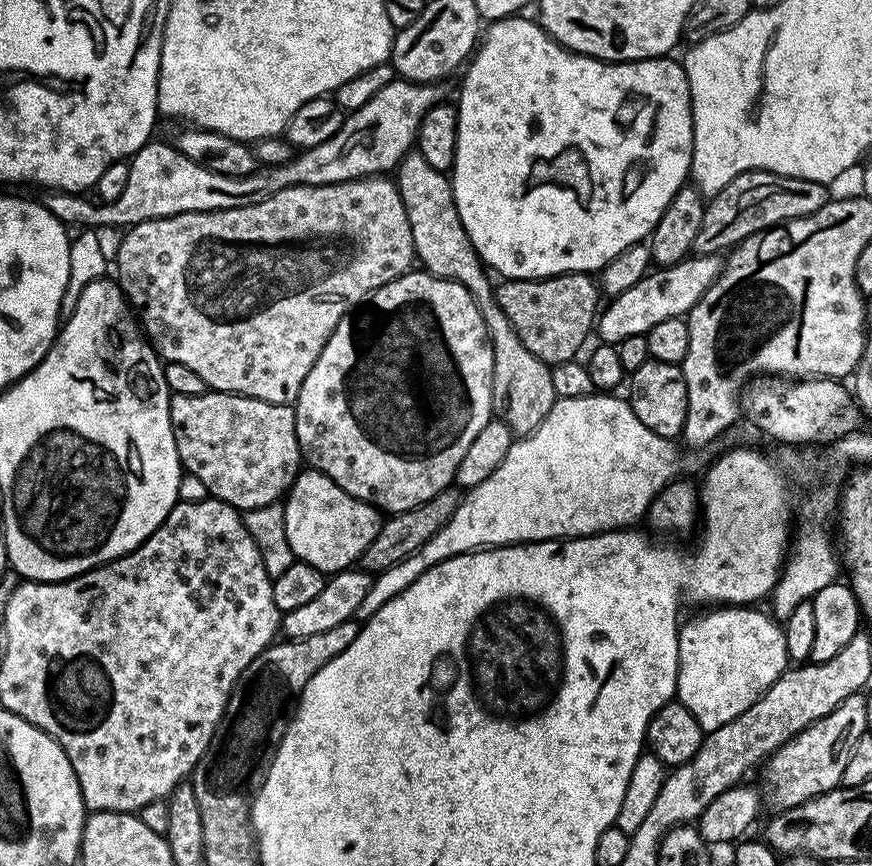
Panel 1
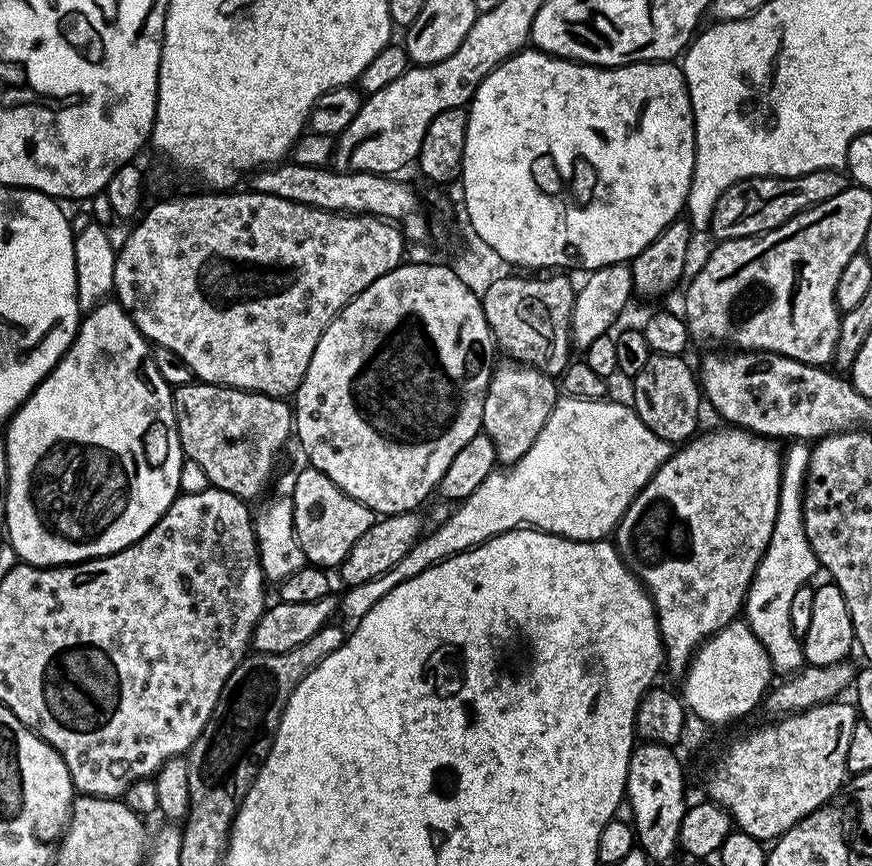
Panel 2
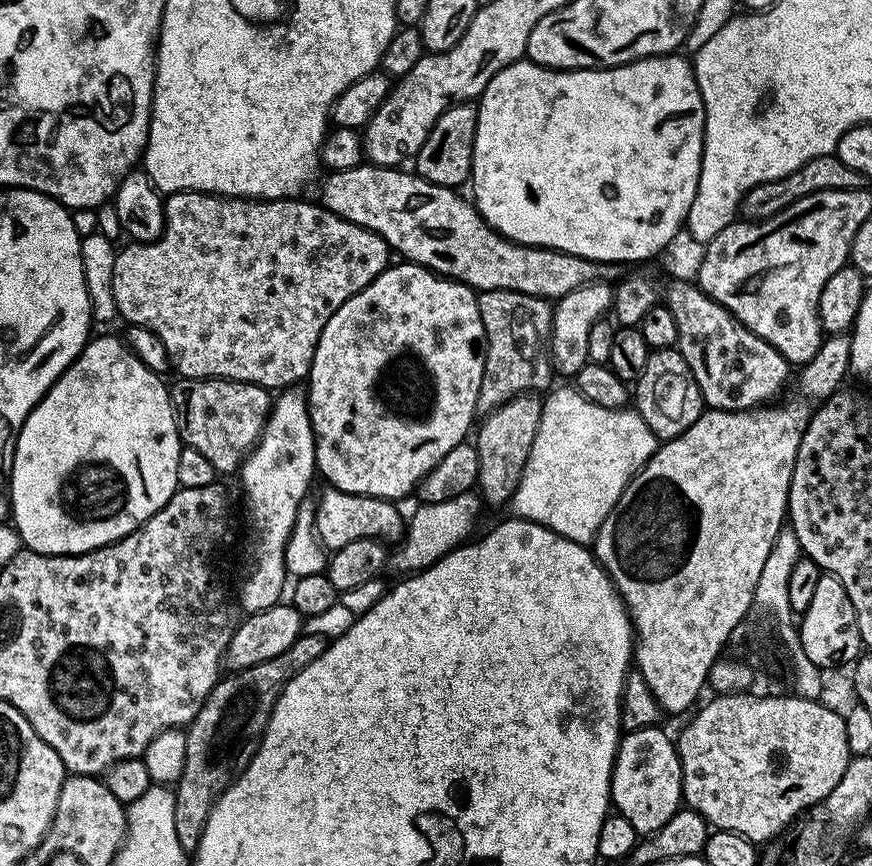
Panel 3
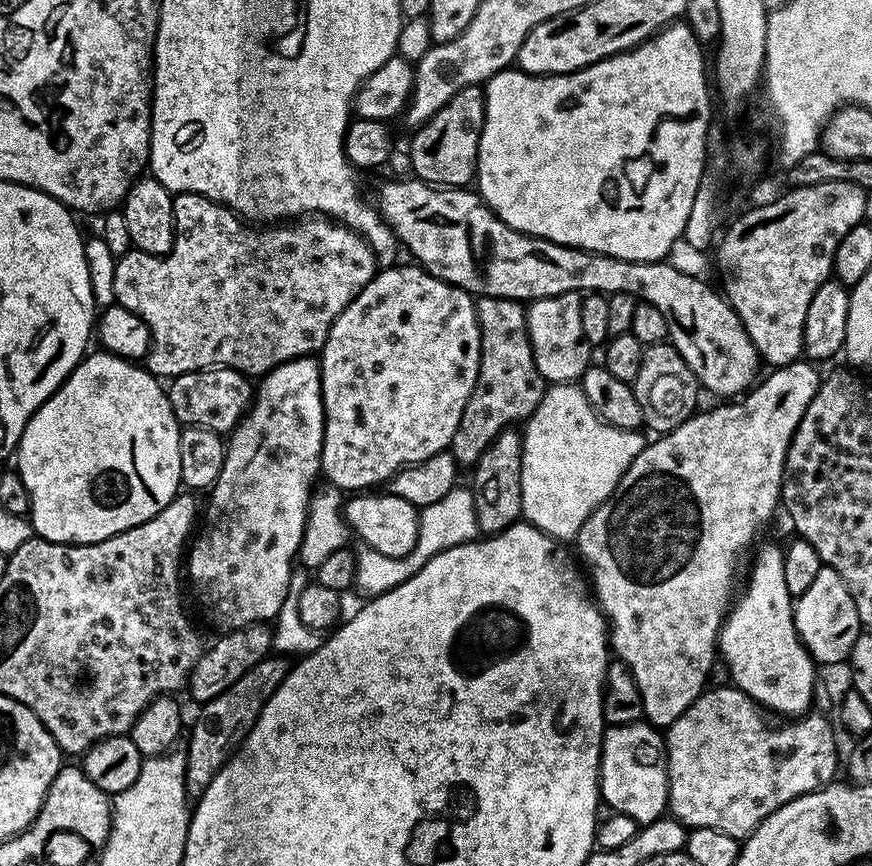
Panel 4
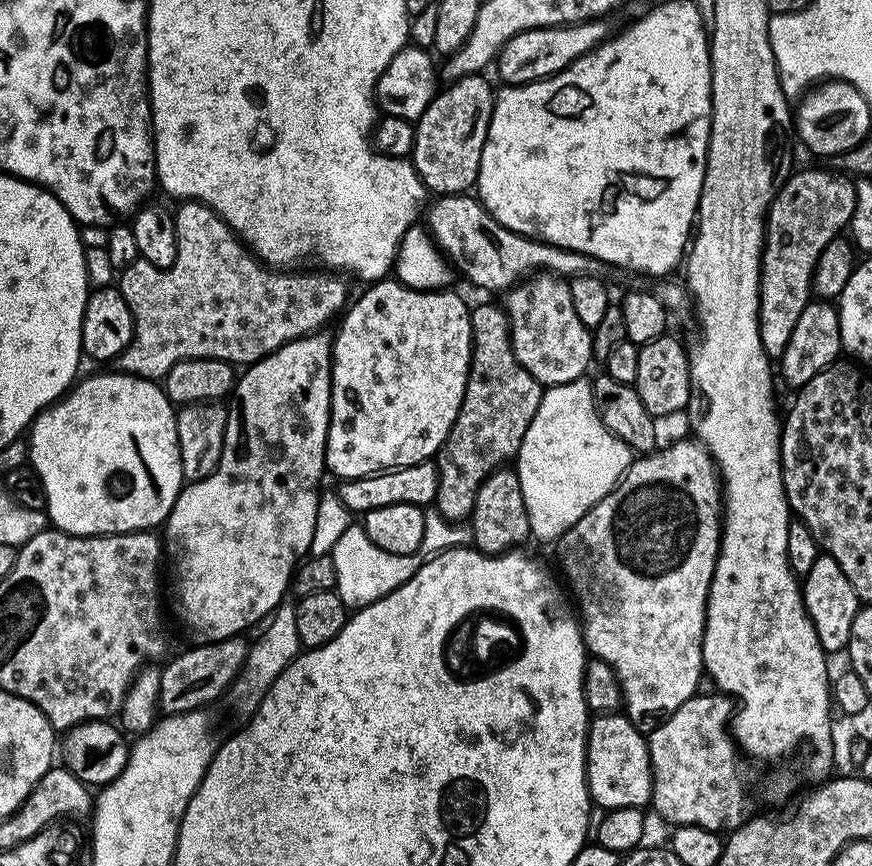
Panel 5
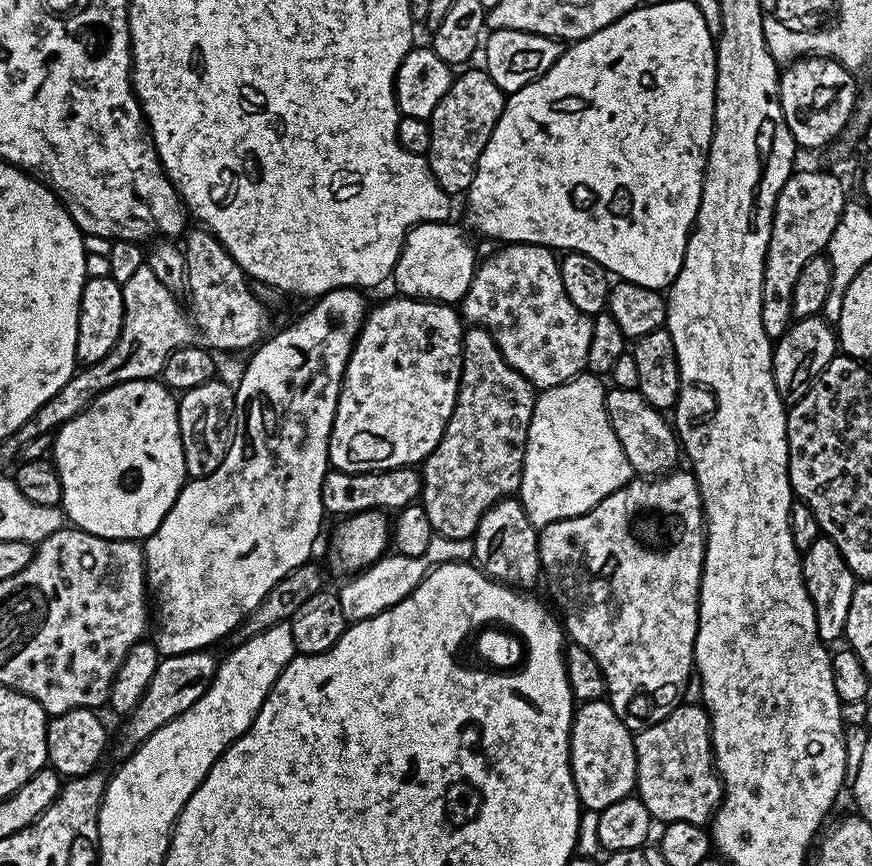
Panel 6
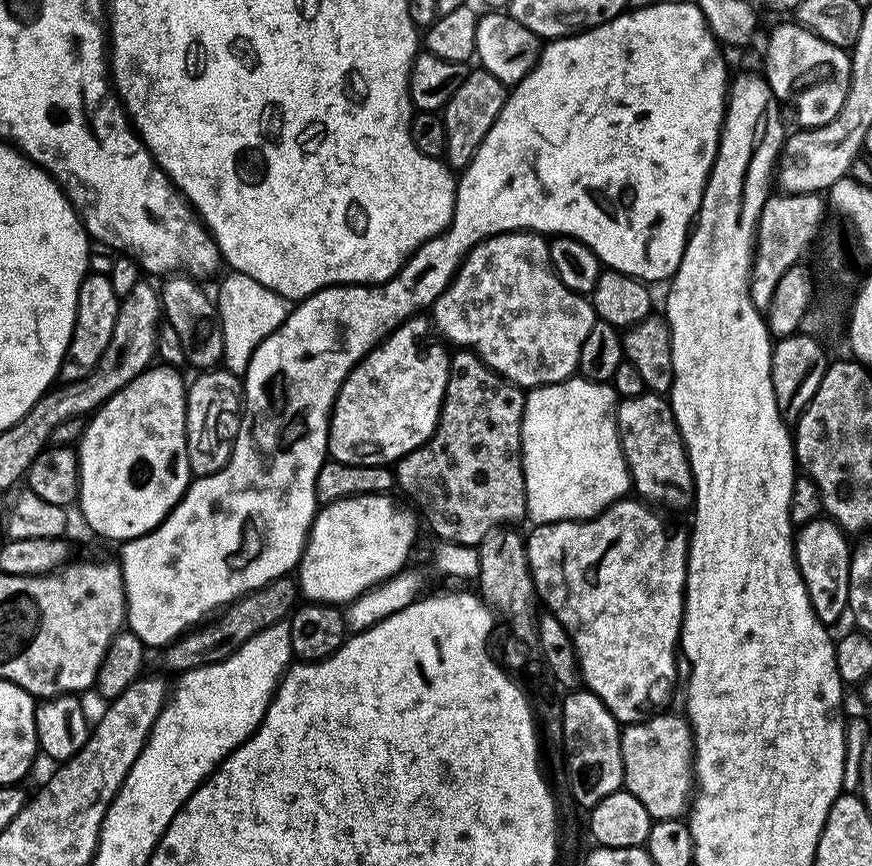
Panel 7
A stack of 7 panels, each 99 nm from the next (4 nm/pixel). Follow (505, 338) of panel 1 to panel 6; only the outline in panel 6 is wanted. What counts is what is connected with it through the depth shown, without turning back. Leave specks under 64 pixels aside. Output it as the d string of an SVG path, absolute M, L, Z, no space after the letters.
M509 498L494 502L494 506L490 506L486 514L482 514L476 534L470 541L470 552L476 567L491 580L498 580L501 584L517 590L532 590L528 588L534 587L536 580L538 584L541 579L538 530L530 522L519 499Z

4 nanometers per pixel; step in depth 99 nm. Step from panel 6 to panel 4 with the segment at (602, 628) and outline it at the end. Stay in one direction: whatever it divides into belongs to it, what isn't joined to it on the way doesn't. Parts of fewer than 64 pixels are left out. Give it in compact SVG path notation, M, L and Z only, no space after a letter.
M804 358L781 368L772 368L768 377L765 375L751 391L735 402L725 403L728 404L725 407L712 408L706 412L702 410L693 413L690 419L674 430L657 435L653 444L652 441L645 443L644 449L638 454L638 458L634 458L634 462L628 467L611 496L592 511L590 518L586 518L582 530L578 530L574 538L574 545L576 544L577 548L575 551L586 569L594 599L600 605L600 611L604 613L604 618L608 622L611 651L615 659L630 666L630 674L634 674L634 682L638 682L644 707L643 719L661 730L670 727L700 697L709 683L707 680L712 672L712 663L715 660L717 663L718 660L720 627L724 625L724 617L728 615L729 607L734 600L732 583L736 580L736 552L744 552L748 547L751 549L756 531L775 514L776 508L778 512L781 507L780 488L784 484L784 463L788 447L798 430L798 422L802 422L802 414L806 414L806 406L810 406L822 379L822 372L816 368L819 367L815 363Z

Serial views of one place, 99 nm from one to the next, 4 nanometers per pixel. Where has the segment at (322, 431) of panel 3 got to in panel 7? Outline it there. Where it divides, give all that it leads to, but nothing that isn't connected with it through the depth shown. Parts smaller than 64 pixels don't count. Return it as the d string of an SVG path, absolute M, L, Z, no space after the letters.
M423 315L413 316L399 324L382 343L353 366L340 387L332 408L332 419L328 421L328 456L354 466L392 466L406 454L422 447L434 435L440 421L451 361L449 349L437 339L433 325Z

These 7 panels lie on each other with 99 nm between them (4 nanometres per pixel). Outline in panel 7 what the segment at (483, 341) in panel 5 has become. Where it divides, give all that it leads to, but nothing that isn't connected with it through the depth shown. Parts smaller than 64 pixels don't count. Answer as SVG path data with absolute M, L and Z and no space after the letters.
M456 350L451 353L451 358L444 405L436 432L418 450L396 461L394 480L418 509L423 523L425 520L432 527L433 534L440 536L436 538L450 544L479 546L486 534L496 528L519 525L519 520L523 521L528 514L524 458L520 454L526 392L520 385L511 384L507 378L486 366L476 352Z

